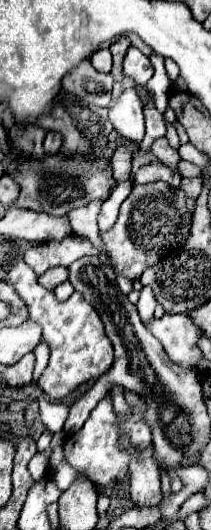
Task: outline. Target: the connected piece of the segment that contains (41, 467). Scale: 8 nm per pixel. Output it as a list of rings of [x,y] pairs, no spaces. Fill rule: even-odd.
[[[35,455],[35,457],[31,459],[31,463],[29,463],[29,473],[33,475],[33,479],[35,479],[35,481],[43,479],[43,477],[47,475],[47,471],[49,471],[49,461],[47,461],[47,457]],[[31,465],[33,465],[33,473],[31,473]]]

